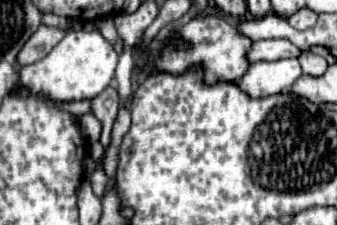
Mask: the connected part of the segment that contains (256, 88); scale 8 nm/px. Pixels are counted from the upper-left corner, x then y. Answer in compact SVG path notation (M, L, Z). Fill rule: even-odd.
M297 59L259 61L255 65L249 65L247 73L237 81L237 85L249 97L263 99L287 91L289 85L293 85L293 81L299 75L301 75L301 65Z

